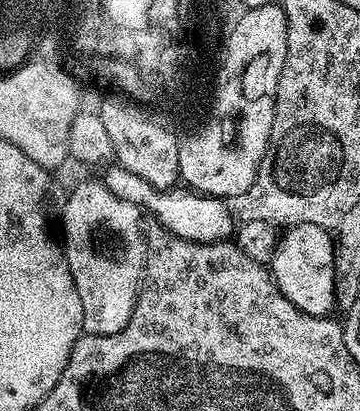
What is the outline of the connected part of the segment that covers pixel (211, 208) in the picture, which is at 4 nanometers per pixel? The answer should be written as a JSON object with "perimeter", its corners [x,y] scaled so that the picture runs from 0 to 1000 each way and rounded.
{"perimeter":[[[325,399],[297,401],[292,414],[294,426],[281,426],[278,438],[300,457],[300,467],[333,477],[333,487],[356,487],[356,496],[378,496],[408,523],[428,521],[436,547],[461,567],[536,589],[614,589],[642,577],[650,543],[644,545],[636,499],[619,484],[556,472],[506,448],[486,448],[467,462],[436,462],[431,453],[411,448],[411,438],[378,428],[378,418],[356,418],[356,409]]]}

